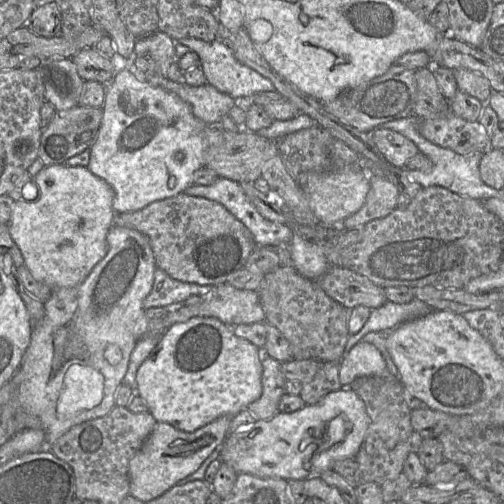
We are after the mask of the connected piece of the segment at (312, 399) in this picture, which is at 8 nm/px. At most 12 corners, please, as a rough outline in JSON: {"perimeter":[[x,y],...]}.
{"perimeter":[[321,362],[313,380],[303,384],[299,396],[317,404],[343,386],[339,363]]}

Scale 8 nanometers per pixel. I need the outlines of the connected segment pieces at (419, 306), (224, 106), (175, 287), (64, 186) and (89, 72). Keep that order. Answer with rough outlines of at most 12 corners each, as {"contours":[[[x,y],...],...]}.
{"contours":[[[414,298],[371,309],[359,332],[349,335],[343,358],[370,332],[388,332],[434,310]],[[157,72],[146,81],[176,94],[206,125],[218,124],[235,100],[206,83],[190,86]],[[157,267],[144,308],[203,297],[215,285],[172,278]],[[45,166],[8,223],[52,290],[107,254],[115,192],[83,166]],[[96,48],[72,58],[84,81],[104,83],[117,74],[111,58]]]}

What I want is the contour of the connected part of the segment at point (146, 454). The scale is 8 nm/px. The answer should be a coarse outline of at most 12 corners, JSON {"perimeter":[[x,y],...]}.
{"perimeter":[[232,416],[195,432],[157,422],[129,463],[147,503],[196,472]]}

